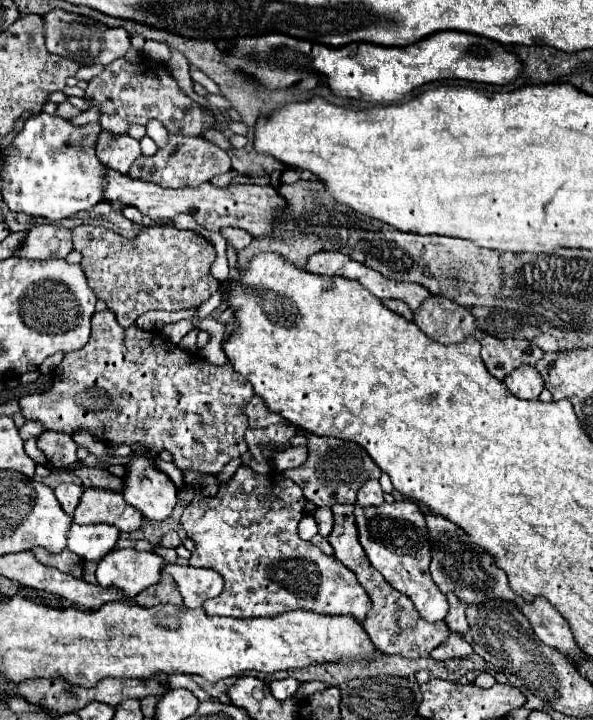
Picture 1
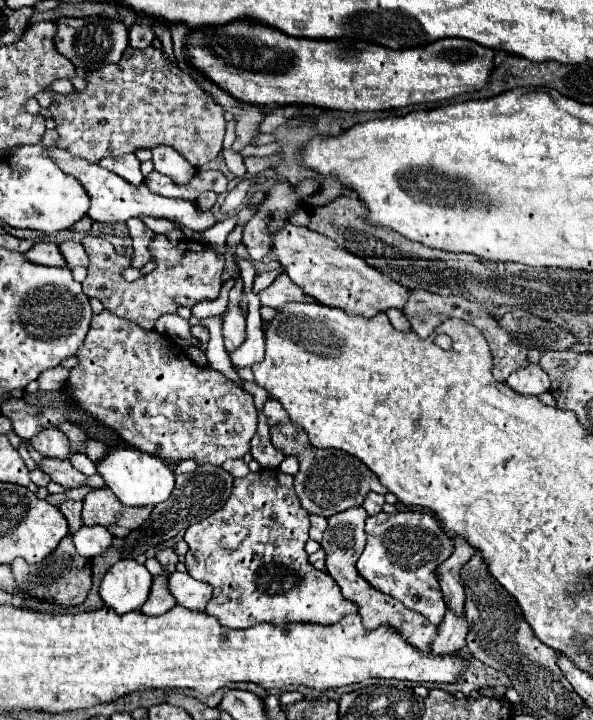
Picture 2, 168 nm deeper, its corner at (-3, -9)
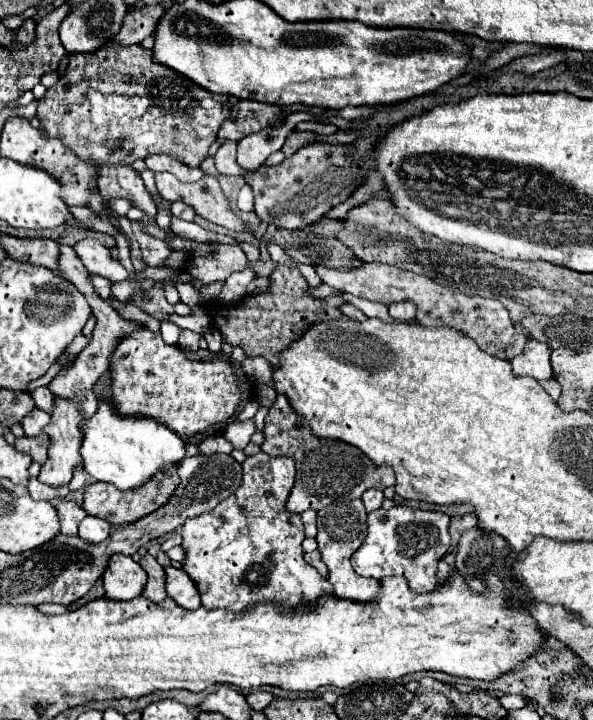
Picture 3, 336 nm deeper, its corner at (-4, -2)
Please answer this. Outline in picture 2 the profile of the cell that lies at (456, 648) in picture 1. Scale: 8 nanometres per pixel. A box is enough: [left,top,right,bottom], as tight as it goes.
[433,610,467,656]

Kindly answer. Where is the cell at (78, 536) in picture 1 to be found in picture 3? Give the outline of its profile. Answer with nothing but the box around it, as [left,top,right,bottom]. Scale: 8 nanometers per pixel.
[78,515,110,543]

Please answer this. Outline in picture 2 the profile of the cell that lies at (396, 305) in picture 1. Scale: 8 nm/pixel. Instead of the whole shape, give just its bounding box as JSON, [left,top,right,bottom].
[385,308,411,330]

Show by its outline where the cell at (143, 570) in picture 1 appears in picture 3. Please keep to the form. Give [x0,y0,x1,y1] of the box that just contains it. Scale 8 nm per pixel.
[104,555,146,601]

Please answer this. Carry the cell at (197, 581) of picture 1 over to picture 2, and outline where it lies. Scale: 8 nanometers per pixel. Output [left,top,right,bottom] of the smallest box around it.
[169,572,213,610]

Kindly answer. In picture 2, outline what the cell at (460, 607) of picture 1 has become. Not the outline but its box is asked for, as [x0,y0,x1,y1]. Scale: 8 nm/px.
[439,538,475,618]

